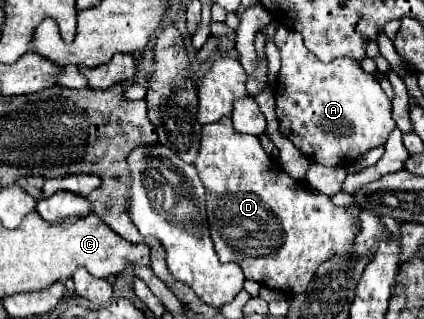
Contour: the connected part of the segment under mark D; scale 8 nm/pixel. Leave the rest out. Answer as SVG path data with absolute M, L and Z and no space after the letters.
M230 117L202 127L200 153L194 165L208 191L208 225L216 253L222 263L238 263L246 279L284 291L286 295L298 295L306 291L322 261L328 261L338 253L350 253L358 233L356 217L352 217L346 207L336 207L326 195L310 189L304 183L296 183L284 171L272 171L272 159L262 149L258 137L234 133Z

